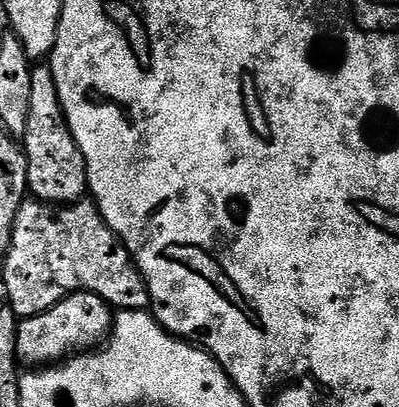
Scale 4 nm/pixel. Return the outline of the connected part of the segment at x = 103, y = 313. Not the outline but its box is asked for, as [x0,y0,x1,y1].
[17,292,113,367]

